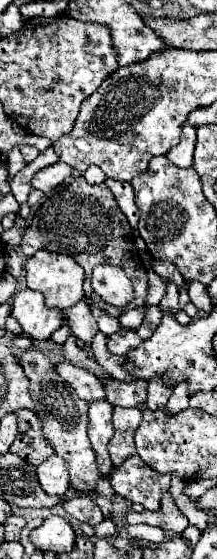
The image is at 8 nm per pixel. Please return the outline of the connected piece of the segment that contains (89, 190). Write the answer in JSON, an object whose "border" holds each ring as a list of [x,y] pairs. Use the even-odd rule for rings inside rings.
{"border":[[[78,175],[76,181],[72,181],[62,193],[54,193],[50,195],[42,207],[36,211],[30,227],[26,229],[24,237],[22,237],[22,253],[26,257],[32,257],[36,251],[46,249],[46,251],[54,251],[54,253],[64,253],[70,255],[84,271],[86,271],[86,283],[84,283],[85,297],[91,297],[95,304],[102,309],[106,309],[110,315],[120,315],[120,309],[112,307],[112,305],[101,305],[98,295],[92,291],[90,287],[90,277],[92,277],[92,269],[100,263],[110,263],[110,265],[118,265],[122,267],[133,283],[134,301],[126,307],[126,309],[134,309],[144,305],[144,297],[148,295],[148,285],[138,285],[136,275],[144,275],[146,269],[136,253],[134,247],[134,235],[132,235],[132,227],[128,225],[128,219],[124,217],[124,213],[120,211],[114,195],[106,189],[106,185],[90,185],[84,175]]]}

